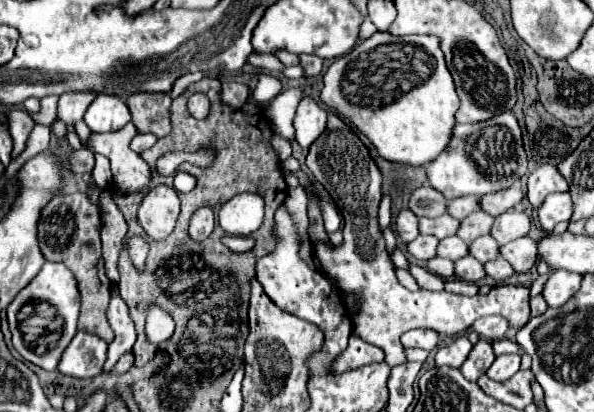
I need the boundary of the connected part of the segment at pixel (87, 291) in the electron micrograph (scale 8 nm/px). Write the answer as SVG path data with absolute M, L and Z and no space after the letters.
M85 193L59 195L53 197L43 209L41 219L37 223L41 253L47 261L57 261L69 267L77 279L77 287L81 293L81 313L79 313L79 329L87 333L95 333L107 343L113 341L113 331L107 323L105 309L111 295L111 281L105 275L101 261L101 241L99 241L99 211L87 199Z

